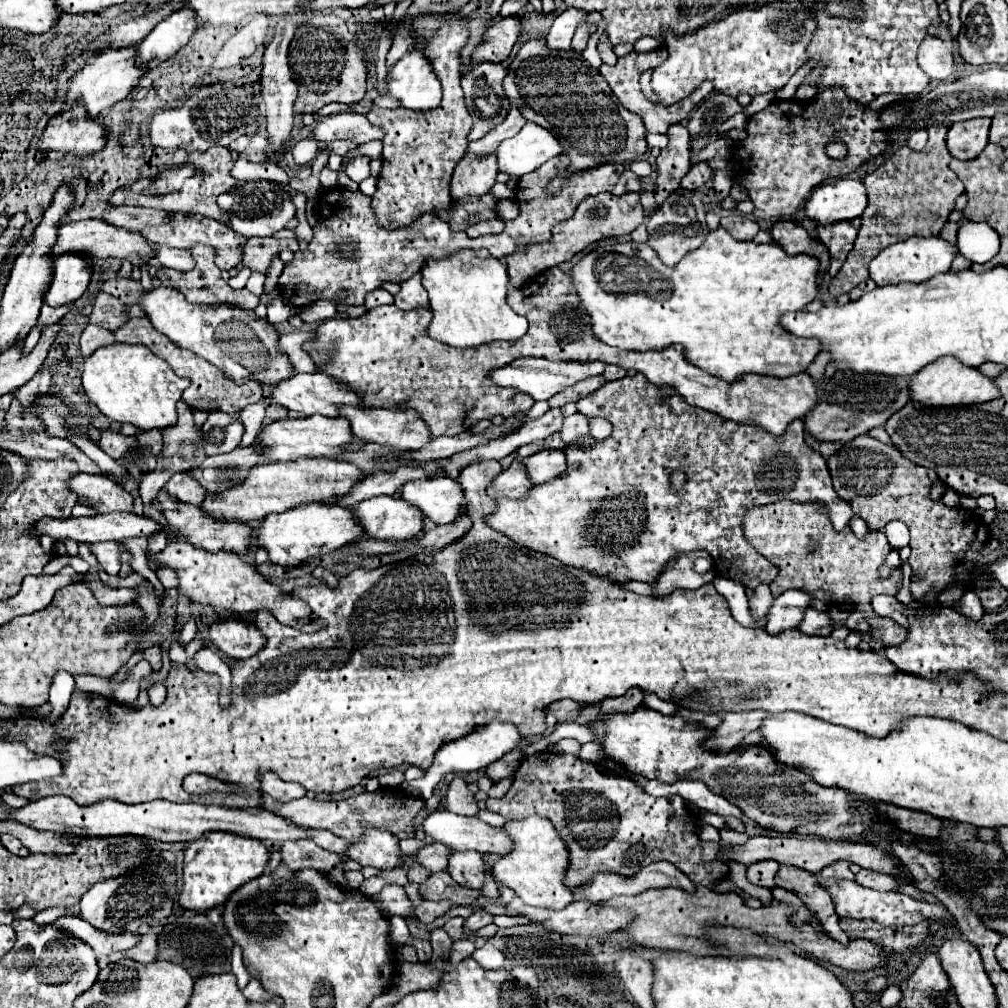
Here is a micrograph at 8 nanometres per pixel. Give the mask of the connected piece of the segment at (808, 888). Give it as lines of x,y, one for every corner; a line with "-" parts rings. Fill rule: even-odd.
781,866
777,874
777,886
797,894
799,900
815,912
817,920
833,940
841,944
849,942
847,934
839,928
839,916
835,914
835,904
829,892
819,884
815,874
801,870
797,866

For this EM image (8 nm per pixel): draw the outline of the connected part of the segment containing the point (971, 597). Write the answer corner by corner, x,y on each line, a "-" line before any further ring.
965,592
961,596
961,600
955,604
955,610
959,614
963,614
965,618
971,618
971,620
981,620
981,616
985,612
979,598
977,598
977,594
973,594
973,592

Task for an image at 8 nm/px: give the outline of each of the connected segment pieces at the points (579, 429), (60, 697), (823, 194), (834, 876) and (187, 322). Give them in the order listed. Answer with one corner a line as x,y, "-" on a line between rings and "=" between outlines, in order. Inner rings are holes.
581,412
567,416
563,422
563,428
561,428
561,438
565,442
573,442
573,440
579,440
585,436
589,436
589,418
583,416
=
59,670
55,676
53,676
53,684
49,688
49,704
53,706
53,712
49,716
41,716
37,712
27,712
27,716
37,716
41,720
57,720
61,718
61,714
67,710
69,706
69,698
75,690
75,680
69,672
63,672
=
835,178
815,188
805,204
805,216
817,224
853,220
867,206
865,184
857,178
=
837,862
833,866
827,866
825,870
821,870
821,876
827,880
855,880
855,874
849,870
847,862
=
163,286
145,292
141,300
141,308
147,312
153,326
161,330
165,336
169,336
169,340
205,358
237,384
257,380
261,384
275,386
295,374
289,356
277,350
277,342
279,342
277,328
269,326
267,318
257,320
253,310
241,310
229,304
219,304
219,306
191,304
185,300
185,296
179,290
163,288
-
239,320
245,322
245,328
233,328
233,322

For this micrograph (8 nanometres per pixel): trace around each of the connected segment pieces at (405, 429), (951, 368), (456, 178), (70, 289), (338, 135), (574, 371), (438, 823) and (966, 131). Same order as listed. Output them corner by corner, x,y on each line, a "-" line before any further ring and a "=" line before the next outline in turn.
343,406
341,408
341,416
349,418
353,434
357,438
365,440
365,442
377,442
377,444
383,444
383,446
395,446
399,450
419,450
433,438
429,426
411,408
409,410
387,410
387,408
=
943,356
937,362
925,366
925,370
913,376
913,400
929,406
957,406
957,404
979,404
1001,398
1001,390
993,378
987,378
977,368
965,366
953,356
=
495,152
481,157
475,156
475,154
466,154
453,172
451,198
457,200
463,196
487,194
489,188
495,184
497,174
499,174
499,168
497,168
=
61,254
55,260
53,282
45,294
45,304
63,306
81,298
89,286
91,270
91,258
85,258
85,254
=
357,112
327,116
313,128
313,136
317,142
331,142
331,140
353,140
357,144
365,144
371,140
381,140
385,130
373,126
367,116
=
523,358
523,360
511,362
509,366
505,366
501,370
493,370
491,378
493,378
493,382
497,382
503,388
511,386
511,388
517,388
517,390
529,394
533,400
549,400
559,390
565,390
585,378
599,376
599,374
603,374
603,370
605,370
603,362
579,364
579,362
551,362
545,358
=
435,810
423,820
425,834
453,850
477,850
481,854
509,854
513,840
503,828
489,826
479,818
459,816
449,810
=
971,118
949,128
947,148
957,160
973,160
987,144
991,118

